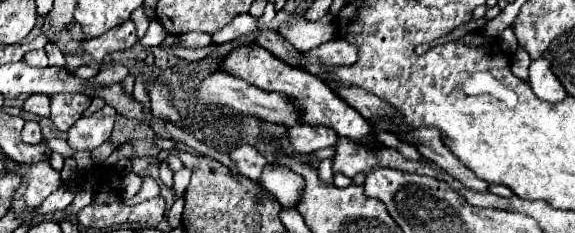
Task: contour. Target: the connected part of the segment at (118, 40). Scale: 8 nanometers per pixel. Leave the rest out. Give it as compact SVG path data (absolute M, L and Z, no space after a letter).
M128 19L126 23L118 25L116 29L110 29L108 33L96 37L96 39L90 39L90 41L82 41L82 47L84 47L84 53L88 57L92 57L94 61L102 61L104 55L112 53L112 51L124 51L124 49L130 49L134 43L138 41L136 37L136 25L132 19Z

